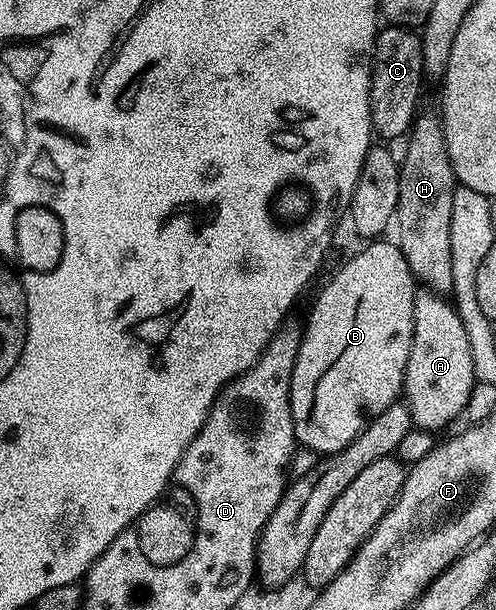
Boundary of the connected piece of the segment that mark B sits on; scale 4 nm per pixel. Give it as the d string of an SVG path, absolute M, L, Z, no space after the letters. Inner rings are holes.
M388 238L368 242L336 273L312 304L308 325L303 325L300 348L292 367L290 410L299 447L327 458L340 452L370 421L401 399L406 362L410 362L410 342L414 338L414 298L418 281L412 275L400 246Z

